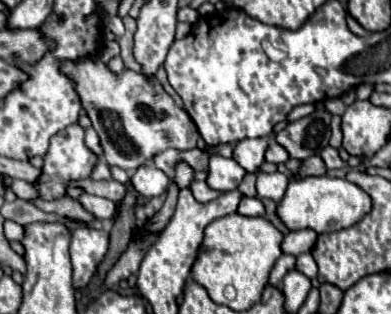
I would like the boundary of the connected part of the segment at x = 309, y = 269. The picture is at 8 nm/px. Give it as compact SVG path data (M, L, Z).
M311 253L299 255L299 257L297 257L297 263L295 263L295 269L301 271L303 275L307 275L309 279L317 277L317 263L315 263L315 259L313 259Z

